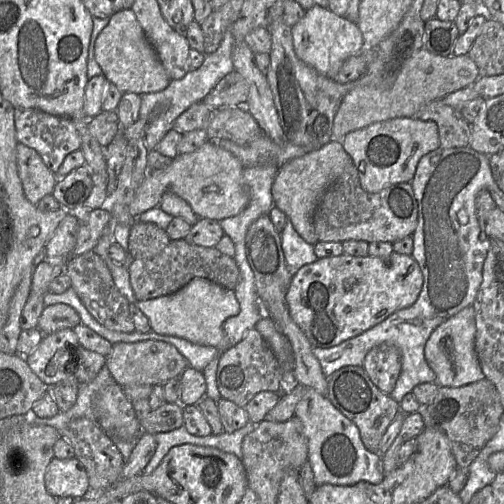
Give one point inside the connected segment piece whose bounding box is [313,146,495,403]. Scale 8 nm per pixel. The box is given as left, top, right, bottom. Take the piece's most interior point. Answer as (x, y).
(447, 246)

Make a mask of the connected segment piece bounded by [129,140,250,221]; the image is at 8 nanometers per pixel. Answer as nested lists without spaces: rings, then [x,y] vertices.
[[[209,140],[194,152],[178,154],[166,168],[149,170],[129,205],[133,217],[158,207],[162,195],[172,192],[183,198],[199,218],[221,221],[241,213],[250,201],[243,181],[244,165],[228,150]]]

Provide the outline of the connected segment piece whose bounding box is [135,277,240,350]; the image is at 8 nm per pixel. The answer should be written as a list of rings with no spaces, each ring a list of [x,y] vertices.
[[[194,278],[179,291],[157,298],[135,302],[149,319],[151,331],[160,335],[176,336],[192,343],[212,346],[219,350],[224,339],[225,321],[240,312],[235,292],[206,278]]]

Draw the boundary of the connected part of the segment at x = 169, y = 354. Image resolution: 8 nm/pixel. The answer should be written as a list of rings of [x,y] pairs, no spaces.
[[[145,340],[112,344],[112,349],[106,356],[106,367],[121,387],[136,385],[154,387],[164,385],[171,379],[179,378],[182,372],[189,367],[189,363],[172,344],[161,340]]]

